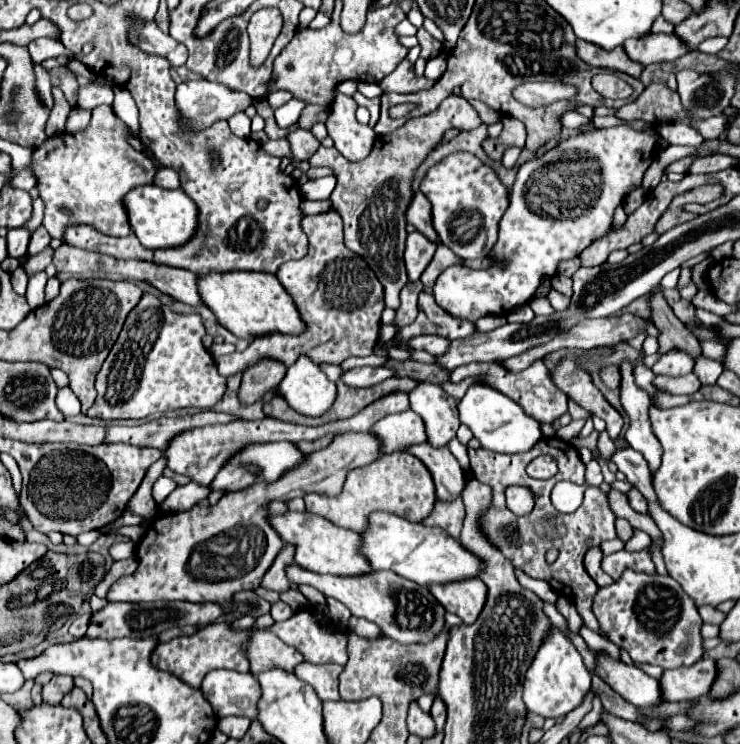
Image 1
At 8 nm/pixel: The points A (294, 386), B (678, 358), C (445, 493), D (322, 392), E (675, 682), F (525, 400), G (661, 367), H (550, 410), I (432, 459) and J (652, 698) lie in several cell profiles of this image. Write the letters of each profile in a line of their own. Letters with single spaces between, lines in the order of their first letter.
A D
B G
C I
E
F H
J

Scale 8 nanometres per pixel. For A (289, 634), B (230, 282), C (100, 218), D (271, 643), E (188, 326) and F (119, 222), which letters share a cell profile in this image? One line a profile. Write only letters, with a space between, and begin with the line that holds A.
A
B
C F
D
E

